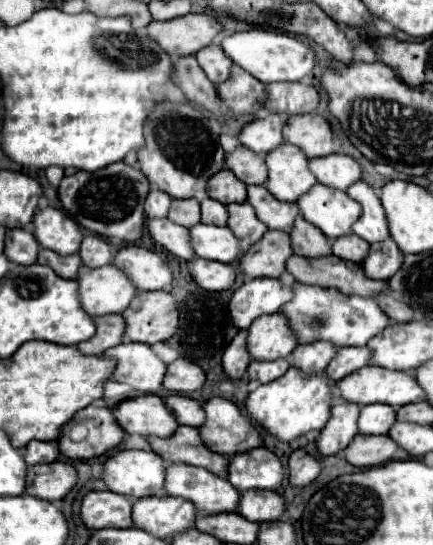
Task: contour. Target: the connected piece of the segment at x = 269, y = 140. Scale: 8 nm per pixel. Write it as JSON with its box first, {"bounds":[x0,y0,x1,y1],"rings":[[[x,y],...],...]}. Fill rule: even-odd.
{"bounds":[238,113,286,155],"rings":[[[278,113],[260,115],[256,121],[252,121],[242,129],[238,141],[244,147],[256,151],[258,155],[266,155],[284,143],[282,139],[284,125],[286,125],[286,115],[278,115]]]}

